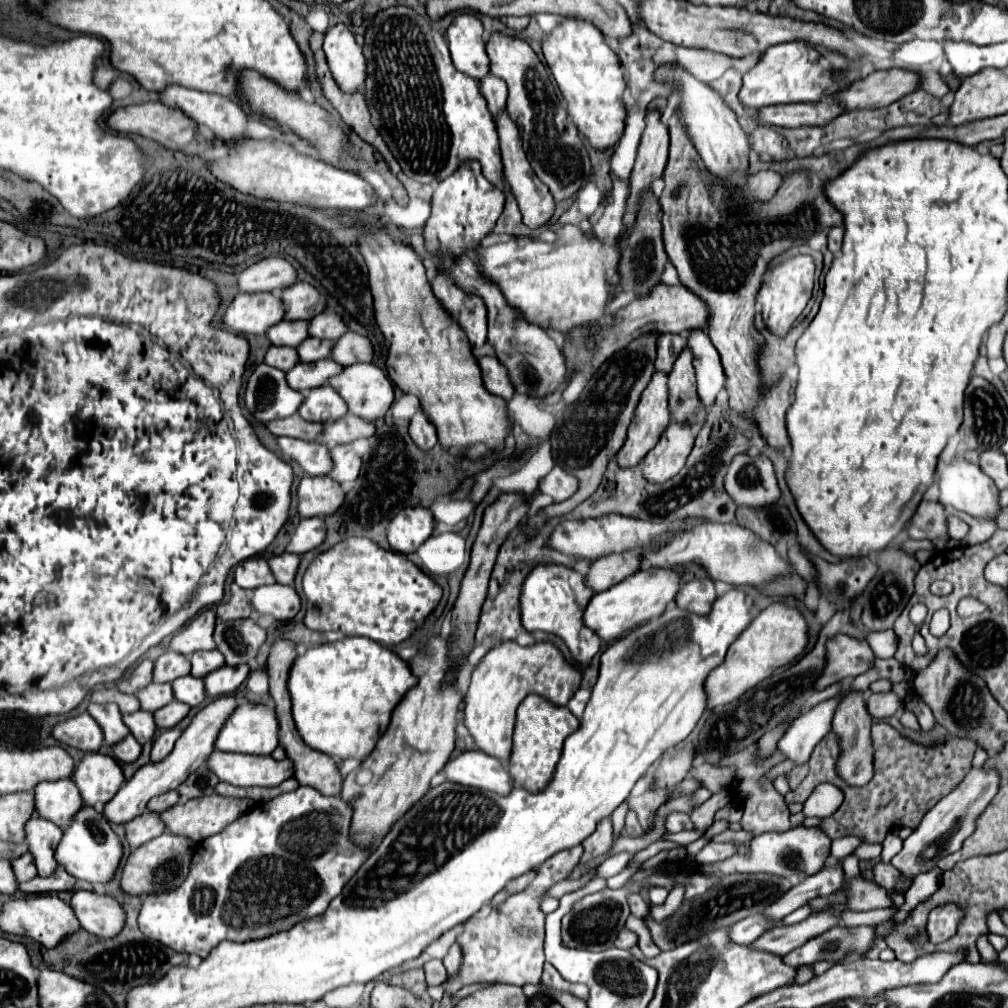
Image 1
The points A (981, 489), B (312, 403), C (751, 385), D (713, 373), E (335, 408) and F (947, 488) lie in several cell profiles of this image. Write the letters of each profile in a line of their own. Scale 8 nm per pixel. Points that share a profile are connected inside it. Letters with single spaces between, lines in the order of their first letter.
A F
B E
C
D

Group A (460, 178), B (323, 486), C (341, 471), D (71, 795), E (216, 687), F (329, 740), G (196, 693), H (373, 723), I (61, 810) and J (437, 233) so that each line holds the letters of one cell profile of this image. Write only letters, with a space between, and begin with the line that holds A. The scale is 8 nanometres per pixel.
A J
B
C
D I
E
F H
G

